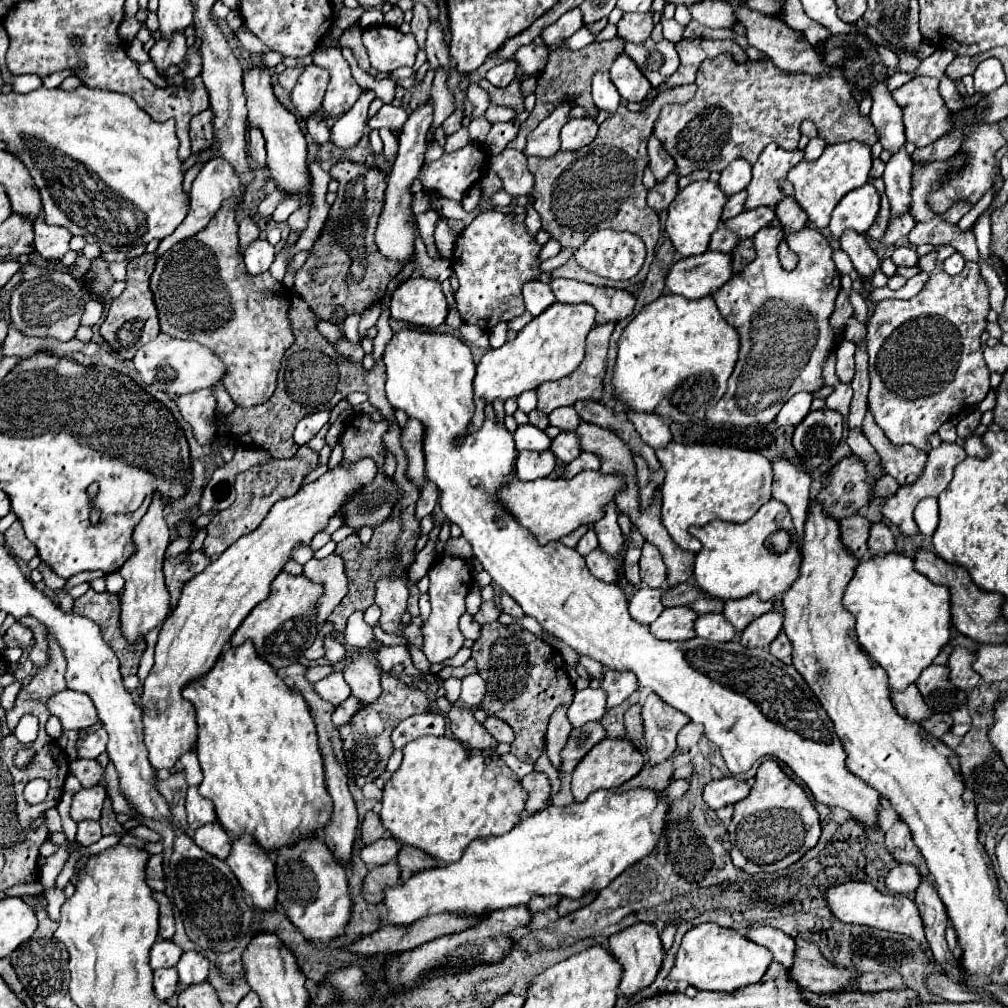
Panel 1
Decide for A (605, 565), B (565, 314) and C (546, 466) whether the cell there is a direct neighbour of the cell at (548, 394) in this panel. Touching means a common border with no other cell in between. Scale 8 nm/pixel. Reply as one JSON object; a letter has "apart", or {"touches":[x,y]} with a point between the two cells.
{"A":"apart","B":{"touches":[578,364]},"C":"apart"}

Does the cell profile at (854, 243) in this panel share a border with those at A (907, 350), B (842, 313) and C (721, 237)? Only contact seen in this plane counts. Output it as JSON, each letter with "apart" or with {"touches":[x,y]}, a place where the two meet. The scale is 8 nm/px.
{"A":"apart","B":"apart","C":"apart"}

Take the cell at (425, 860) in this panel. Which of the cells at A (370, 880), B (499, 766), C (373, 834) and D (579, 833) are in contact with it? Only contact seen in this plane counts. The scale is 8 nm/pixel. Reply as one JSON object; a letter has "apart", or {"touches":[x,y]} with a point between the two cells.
{"A":{"touches":[399,870]},"B":{"touches":[422,851]},"C":"apart","D":{"touches":[418,872]}}

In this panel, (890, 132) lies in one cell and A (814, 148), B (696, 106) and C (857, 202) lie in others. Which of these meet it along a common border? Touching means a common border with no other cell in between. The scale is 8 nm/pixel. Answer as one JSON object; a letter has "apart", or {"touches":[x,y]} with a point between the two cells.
{"A":"apart","B":{"touches":[874,126]},"C":"apart"}

